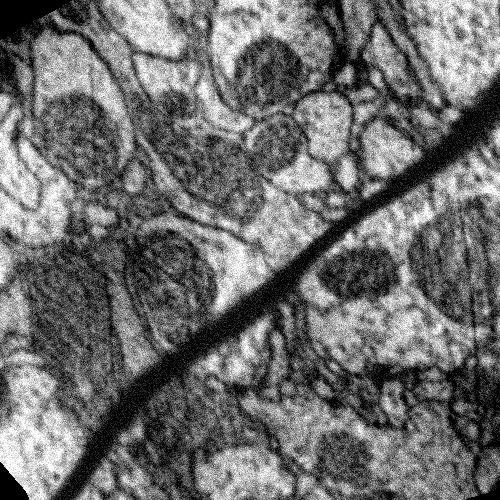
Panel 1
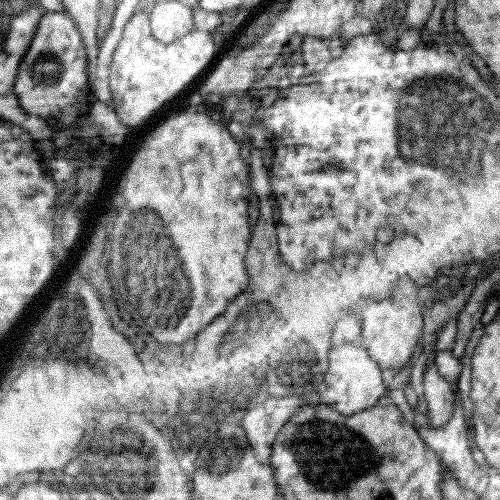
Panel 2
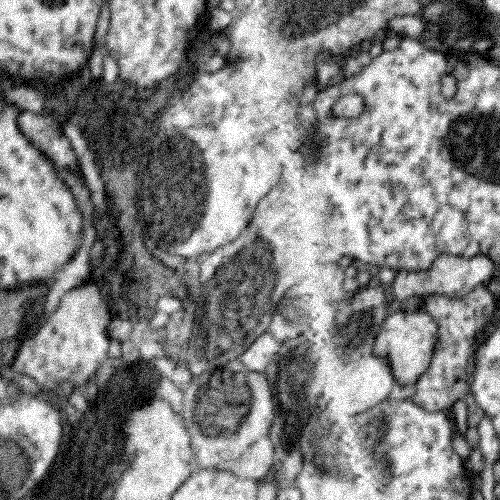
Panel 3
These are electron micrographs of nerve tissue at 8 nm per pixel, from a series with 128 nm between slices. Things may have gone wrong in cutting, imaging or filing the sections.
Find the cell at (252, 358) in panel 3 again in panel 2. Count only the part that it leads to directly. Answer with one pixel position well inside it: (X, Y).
(261, 424)

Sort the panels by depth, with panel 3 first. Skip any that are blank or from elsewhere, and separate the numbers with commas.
3, 2, 1

